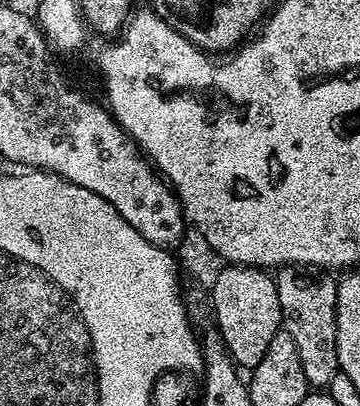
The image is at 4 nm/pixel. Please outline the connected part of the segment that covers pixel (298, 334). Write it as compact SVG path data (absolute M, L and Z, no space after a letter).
M295 266L281 267L274 278L278 289L278 305L282 305L282 327L294 337L298 345L298 357L302 361L302 373L306 373L309 388L327 388L340 370L336 348L336 287L308 287Z

